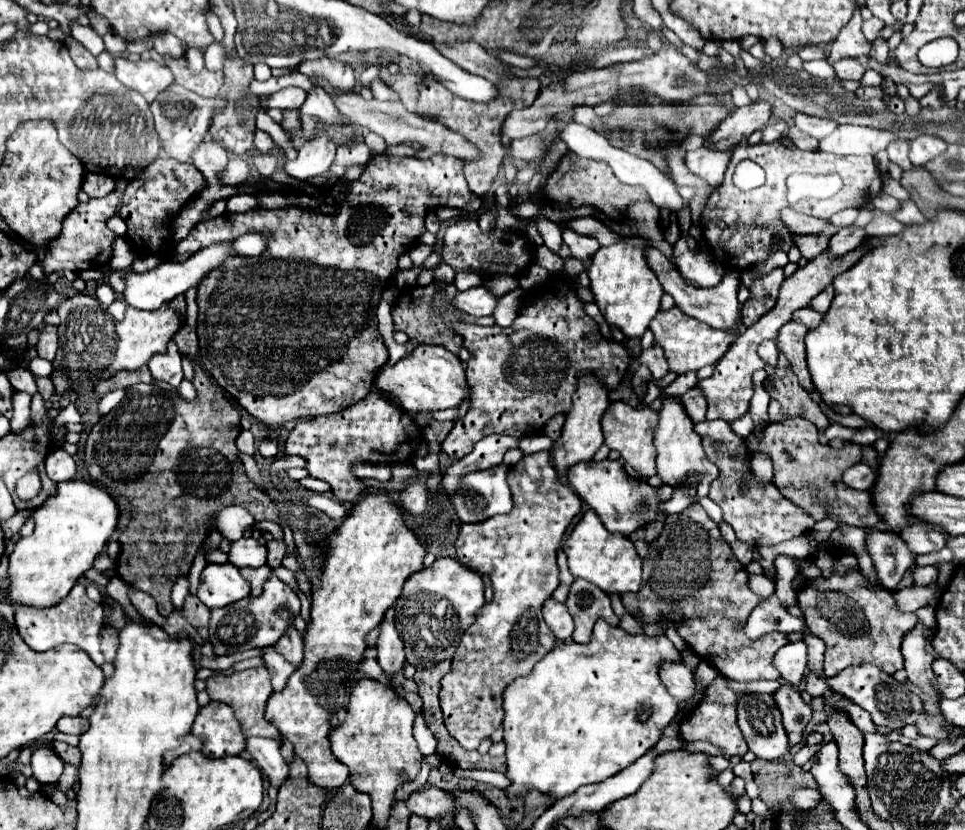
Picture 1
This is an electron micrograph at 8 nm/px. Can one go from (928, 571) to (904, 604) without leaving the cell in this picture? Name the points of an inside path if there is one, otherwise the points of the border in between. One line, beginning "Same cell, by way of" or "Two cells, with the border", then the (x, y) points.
Two cells, with the border (916, 585), (922, 587), (936, 585)

